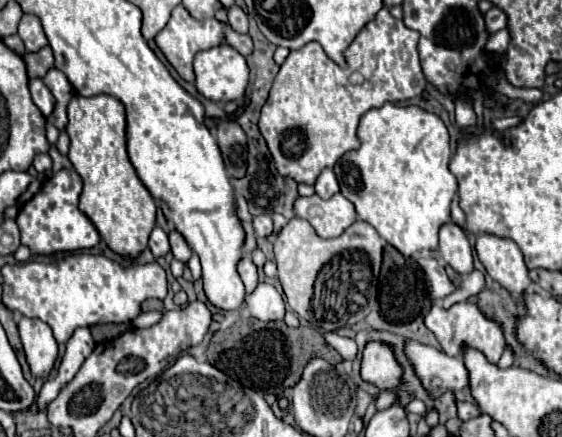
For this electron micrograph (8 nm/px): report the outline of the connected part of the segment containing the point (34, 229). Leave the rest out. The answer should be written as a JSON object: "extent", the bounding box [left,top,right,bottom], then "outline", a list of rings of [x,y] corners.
{"extent":[16,169,100,255],"outline":[[[60,169],[50,179],[44,181],[42,189],[24,205],[16,217],[22,245],[26,245],[34,255],[54,255],[60,251],[80,251],[92,249],[100,235],[92,221],[78,211],[78,197],[82,191],[82,179],[74,169]]]}

